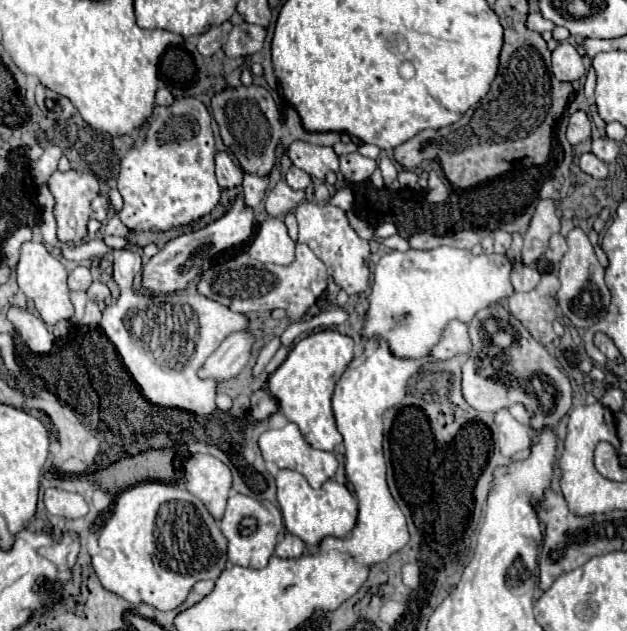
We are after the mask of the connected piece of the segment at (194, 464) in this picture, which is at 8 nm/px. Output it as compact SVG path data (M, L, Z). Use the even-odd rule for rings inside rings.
M199 452L185 462L185 480L187 490L205 504L215 520L219 520L231 490L231 470L219 458Z

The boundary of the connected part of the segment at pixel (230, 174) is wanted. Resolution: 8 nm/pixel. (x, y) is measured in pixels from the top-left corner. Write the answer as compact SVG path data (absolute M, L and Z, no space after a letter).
M219 152L217 154L217 182L221 188L237 188L241 186L243 182L243 172L241 168L225 154L225 152Z

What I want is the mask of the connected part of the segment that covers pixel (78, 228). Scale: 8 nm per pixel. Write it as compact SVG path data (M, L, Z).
M53 172L49 190L55 196L57 236L61 242L81 242L87 236L91 202L99 194L99 184L89 172Z

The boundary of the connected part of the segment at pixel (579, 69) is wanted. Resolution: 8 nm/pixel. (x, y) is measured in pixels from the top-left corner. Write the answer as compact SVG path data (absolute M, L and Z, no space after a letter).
M561 42L553 50L553 74L557 80L575 82L585 74L583 58L571 42Z

